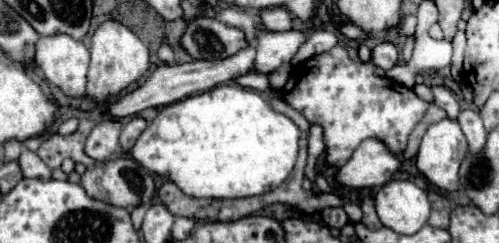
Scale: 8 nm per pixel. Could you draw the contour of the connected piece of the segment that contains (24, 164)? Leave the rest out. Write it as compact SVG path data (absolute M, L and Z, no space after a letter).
M24 149L24 151L22 151L22 155L18 157L18 163L20 163L20 167L22 167L24 177L36 177L36 179L42 179L42 181L52 179L52 177L50 177L52 171L48 169L48 165L46 165L36 153L32 153L30 149Z

